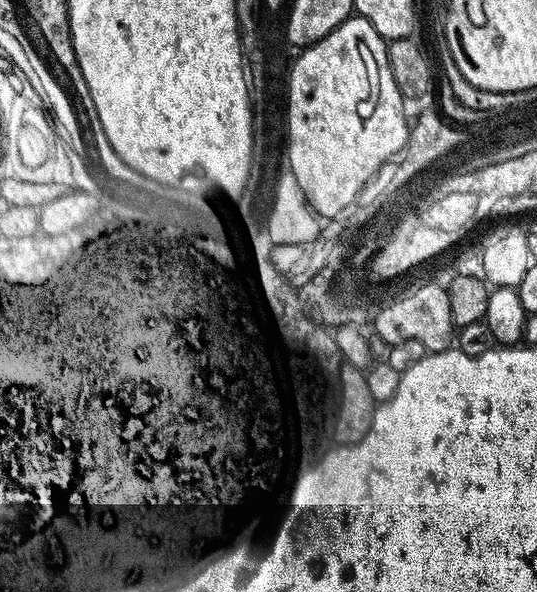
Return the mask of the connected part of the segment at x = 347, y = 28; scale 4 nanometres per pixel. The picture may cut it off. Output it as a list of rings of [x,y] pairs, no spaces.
[[[349,16],[330,36],[318,40],[313,46],[303,47],[296,54],[300,66],[296,66],[296,74],[292,74],[292,151],[288,153],[288,162],[294,175],[298,176],[299,187],[305,192],[305,200],[313,213],[321,219],[337,217],[338,212],[354,203],[362,188],[376,174],[381,173],[401,153],[408,142],[409,124],[403,112],[404,100],[398,84],[394,84],[394,72],[390,72],[388,63],[388,42],[378,32],[374,32],[374,24],[365,18]]]

